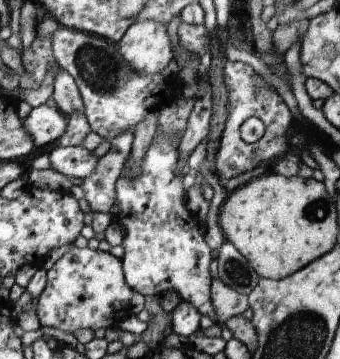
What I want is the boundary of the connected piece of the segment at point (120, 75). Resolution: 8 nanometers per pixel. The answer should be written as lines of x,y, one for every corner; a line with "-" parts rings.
59,26
50,38
53,40
53,53
58,64
64,71
76,81
81,96
84,100
84,116
86,116
91,130
98,133
104,140
113,140
118,135
125,132
135,132
135,128
143,122
151,113
157,114
157,129
155,138
164,139
165,137
180,137
187,127
187,120
191,115
191,110
195,103
194,97
186,97
182,95
182,87
178,74
172,80
164,78
161,72
153,75
143,75
137,73
131,64
127,64
127,60
119,51
118,42
109,41
101,36
91,33
75,31
66,27

